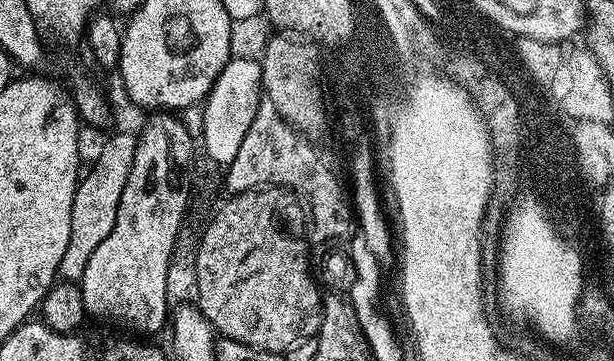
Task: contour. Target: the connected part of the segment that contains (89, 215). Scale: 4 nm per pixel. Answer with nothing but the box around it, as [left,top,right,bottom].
[59,134,137,283]

